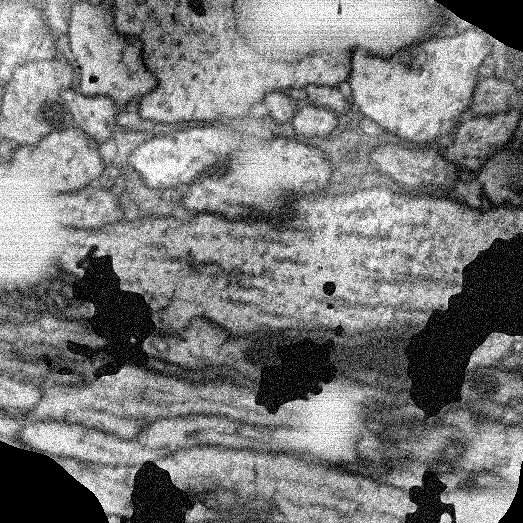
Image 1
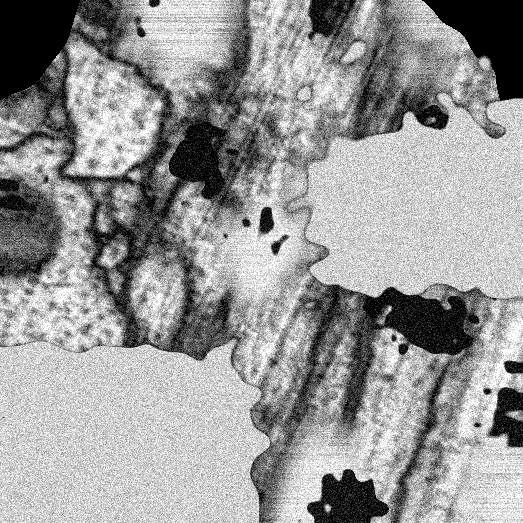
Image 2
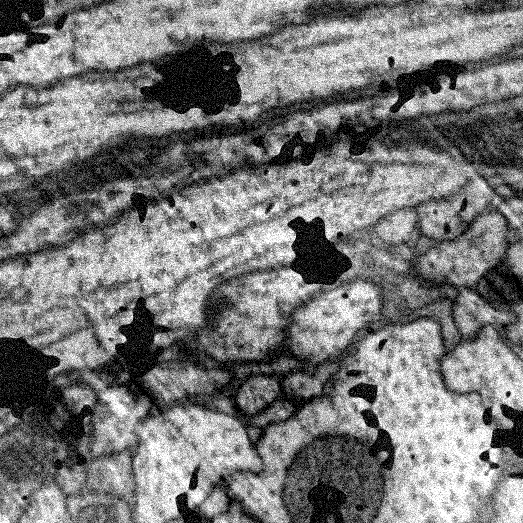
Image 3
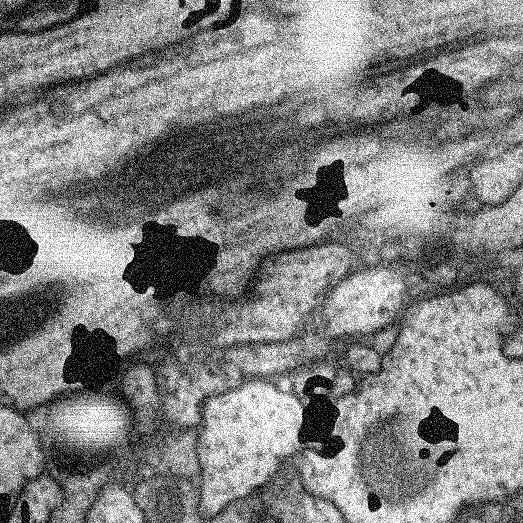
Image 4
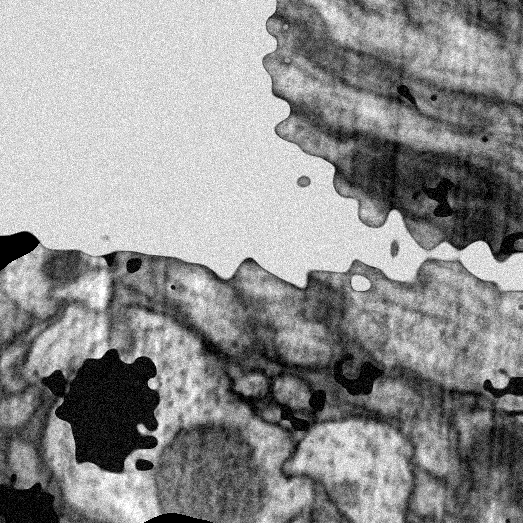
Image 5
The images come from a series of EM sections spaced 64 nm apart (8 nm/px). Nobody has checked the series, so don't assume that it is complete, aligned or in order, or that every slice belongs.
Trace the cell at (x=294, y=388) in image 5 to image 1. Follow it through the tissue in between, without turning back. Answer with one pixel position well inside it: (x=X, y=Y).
(x=310, y=119)

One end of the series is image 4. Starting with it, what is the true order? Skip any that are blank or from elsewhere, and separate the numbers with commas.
4, 2, 3, 5, 1

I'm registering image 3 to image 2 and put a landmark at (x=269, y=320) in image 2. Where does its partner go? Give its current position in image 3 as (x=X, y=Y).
(x=284, y=217)

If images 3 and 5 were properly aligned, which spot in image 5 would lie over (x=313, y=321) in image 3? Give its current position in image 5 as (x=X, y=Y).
(x=246, y=319)

